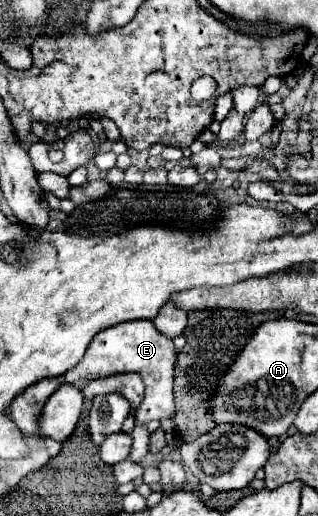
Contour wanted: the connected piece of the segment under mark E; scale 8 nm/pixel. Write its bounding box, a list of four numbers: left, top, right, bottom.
[64,320,176,424]

